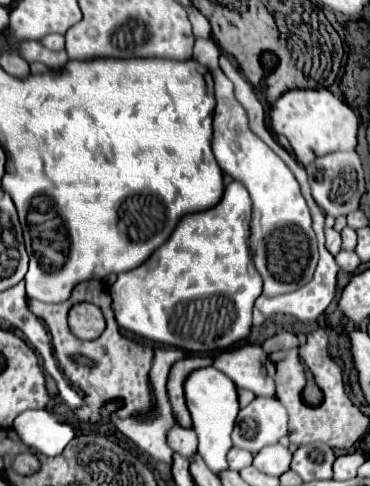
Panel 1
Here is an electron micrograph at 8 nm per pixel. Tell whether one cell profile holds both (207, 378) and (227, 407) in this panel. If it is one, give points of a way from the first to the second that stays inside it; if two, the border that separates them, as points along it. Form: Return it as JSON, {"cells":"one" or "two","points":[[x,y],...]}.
{"cells":"one","points":[[212,394]]}

